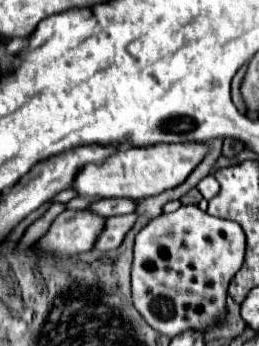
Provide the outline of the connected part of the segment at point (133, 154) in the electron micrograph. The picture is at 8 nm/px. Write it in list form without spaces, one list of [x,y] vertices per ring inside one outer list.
[[[162,143],[162,145],[122,149],[102,165],[86,165],[76,175],[72,189],[76,189],[78,195],[90,195],[102,199],[130,197],[134,201],[142,201],[146,197],[158,195],[166,189],[174,189],[180,183],[184,183],[186,177],[196,169],[196,165],[208,153],[210,147],[206,143]]]

